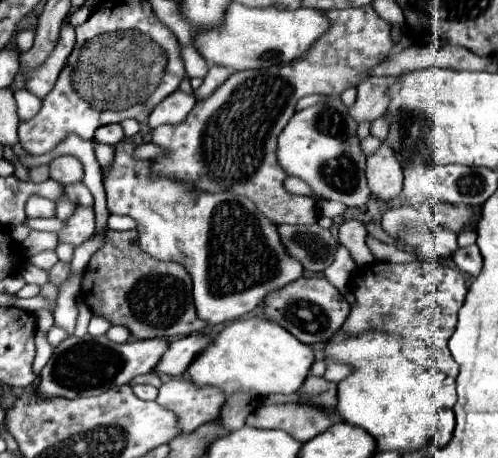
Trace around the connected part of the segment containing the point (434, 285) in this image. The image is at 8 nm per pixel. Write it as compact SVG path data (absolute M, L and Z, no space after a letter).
M373 261L355 273L351 289L355 305L339 335L333 337L333 343L365 331L383 331L403 339L401 355L407 357L407 361L417 363L423 369L424 365L435 367L449 377L458 375L459 366L447 349L447 341L455 331L457 311L465 299L465 279L461 271L441 261Z

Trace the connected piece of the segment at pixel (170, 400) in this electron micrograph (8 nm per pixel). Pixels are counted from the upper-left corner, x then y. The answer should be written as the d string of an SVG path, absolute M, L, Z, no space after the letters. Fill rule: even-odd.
M171 379L161 385L157 403L171 409L177 419L181 433L195 431L201 423L209 423L219 417L227 395L219 387L197 387L191 379Z

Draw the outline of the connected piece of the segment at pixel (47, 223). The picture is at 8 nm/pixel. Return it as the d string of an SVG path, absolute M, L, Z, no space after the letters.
M29 219L29 227L37 229L37 231L59 233L65 227L65 221L61 221L61 219Z

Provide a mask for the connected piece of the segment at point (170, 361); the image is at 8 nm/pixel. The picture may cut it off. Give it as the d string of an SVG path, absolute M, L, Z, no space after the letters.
M189 335L189 337L179 337L169 343L167 351L151 371L153 375L181 375L187 371L189 363L209 345L207 335Z

